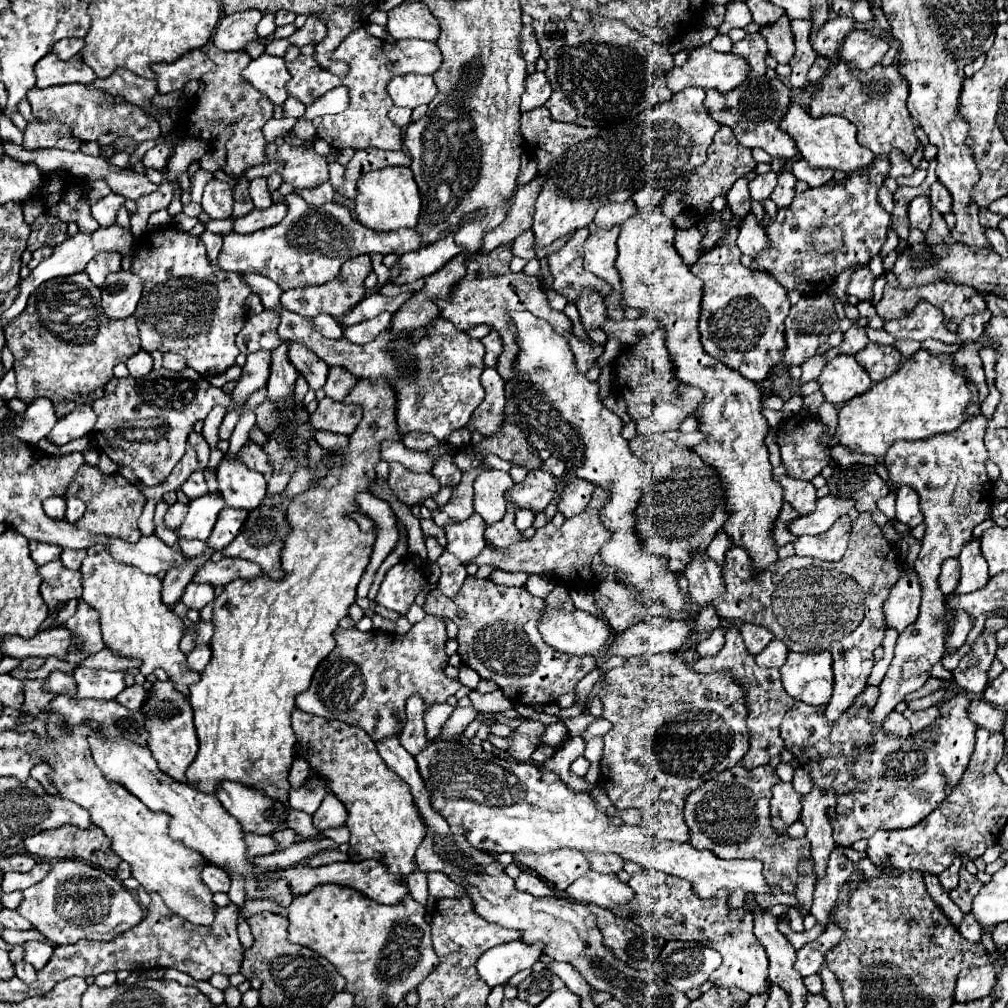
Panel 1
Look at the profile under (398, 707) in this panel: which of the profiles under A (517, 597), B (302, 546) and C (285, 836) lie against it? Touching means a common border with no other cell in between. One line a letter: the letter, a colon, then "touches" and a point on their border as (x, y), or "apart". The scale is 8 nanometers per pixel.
A: touches (433, 615)
B: touches (316, 668)
C: apart

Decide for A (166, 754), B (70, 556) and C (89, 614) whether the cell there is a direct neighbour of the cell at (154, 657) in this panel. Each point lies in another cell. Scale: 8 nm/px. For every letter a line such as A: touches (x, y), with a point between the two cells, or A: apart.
A: touches (176, 688)
B: touches (83, 560)
C: touches (101, 630)

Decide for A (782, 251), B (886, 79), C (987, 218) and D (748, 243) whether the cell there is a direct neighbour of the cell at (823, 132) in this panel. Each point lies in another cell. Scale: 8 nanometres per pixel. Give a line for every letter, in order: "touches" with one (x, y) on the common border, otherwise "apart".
A: touches (863, 168)
B: touches (850, 122)
C: apart
D: apart

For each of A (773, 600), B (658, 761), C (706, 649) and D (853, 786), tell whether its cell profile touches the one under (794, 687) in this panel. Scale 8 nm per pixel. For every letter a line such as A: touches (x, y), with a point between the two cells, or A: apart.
A: touches (831, 666)
B: apart
C: apart
D: touches (808, 703)

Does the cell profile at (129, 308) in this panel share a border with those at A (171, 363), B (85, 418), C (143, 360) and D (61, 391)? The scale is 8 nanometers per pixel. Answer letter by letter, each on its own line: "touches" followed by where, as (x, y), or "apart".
A: apart
B: apart
C: apart
D: touches (104, 312)

